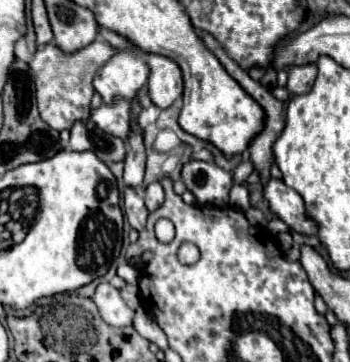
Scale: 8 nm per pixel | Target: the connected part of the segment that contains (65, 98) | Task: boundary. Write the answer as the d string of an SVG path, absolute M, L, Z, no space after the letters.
M94 41L88 47L66 55L62 53L56 45L48 43L42 45L32 63L30 69L36 75L36 99L38 99L38 109L40 109L40 117L56 131L62 129L70 129L74 125L74 121L78 119L86 119L90 113L90 99L94 95L94 87L92 87L92 77L96 75L96 69L100 69L100 65L104 65L104 61L108 61L108 57L112 57L112 53L118 53L110 43L100 43Z

